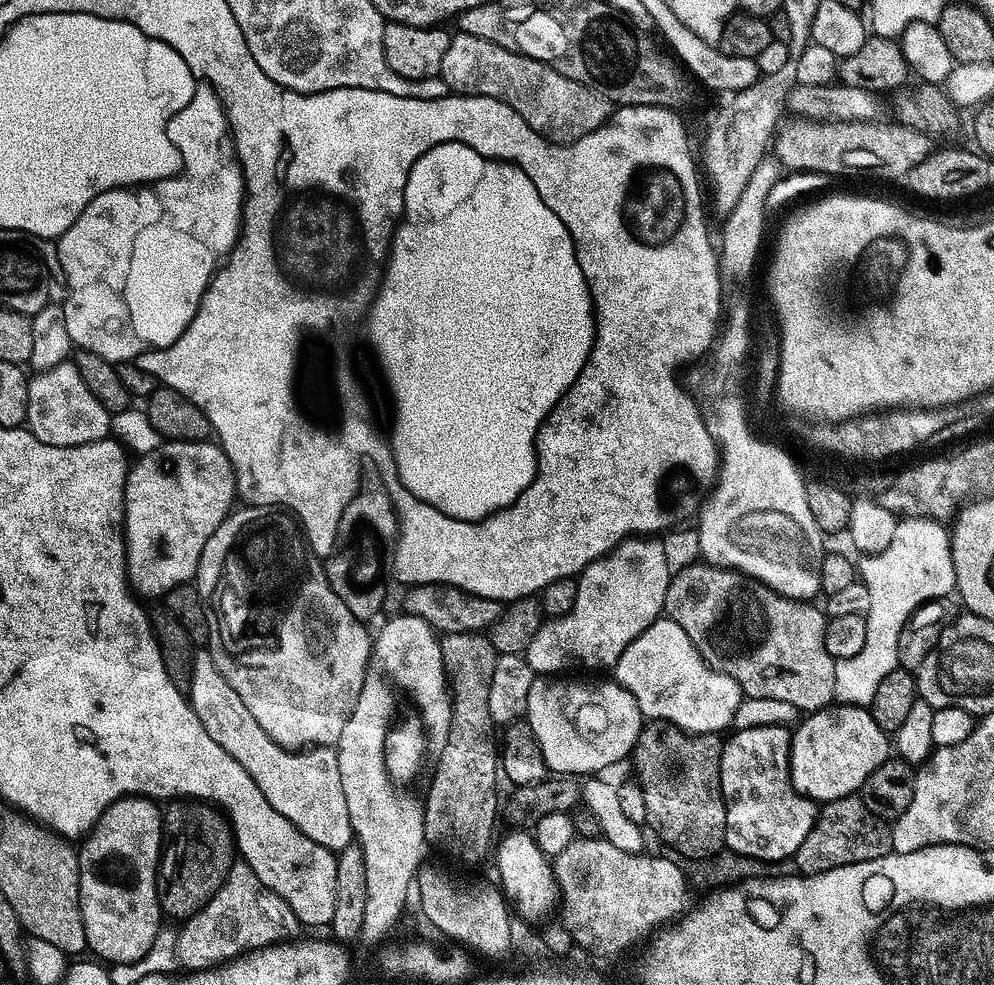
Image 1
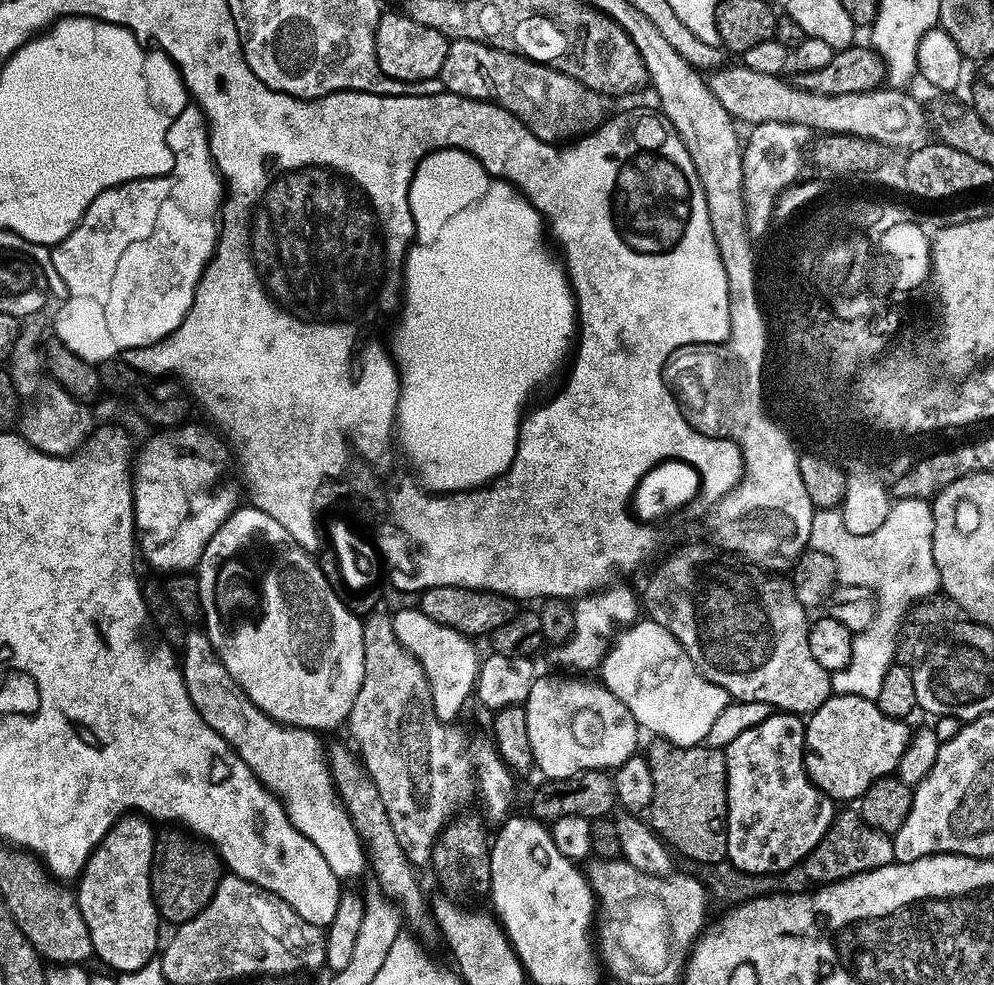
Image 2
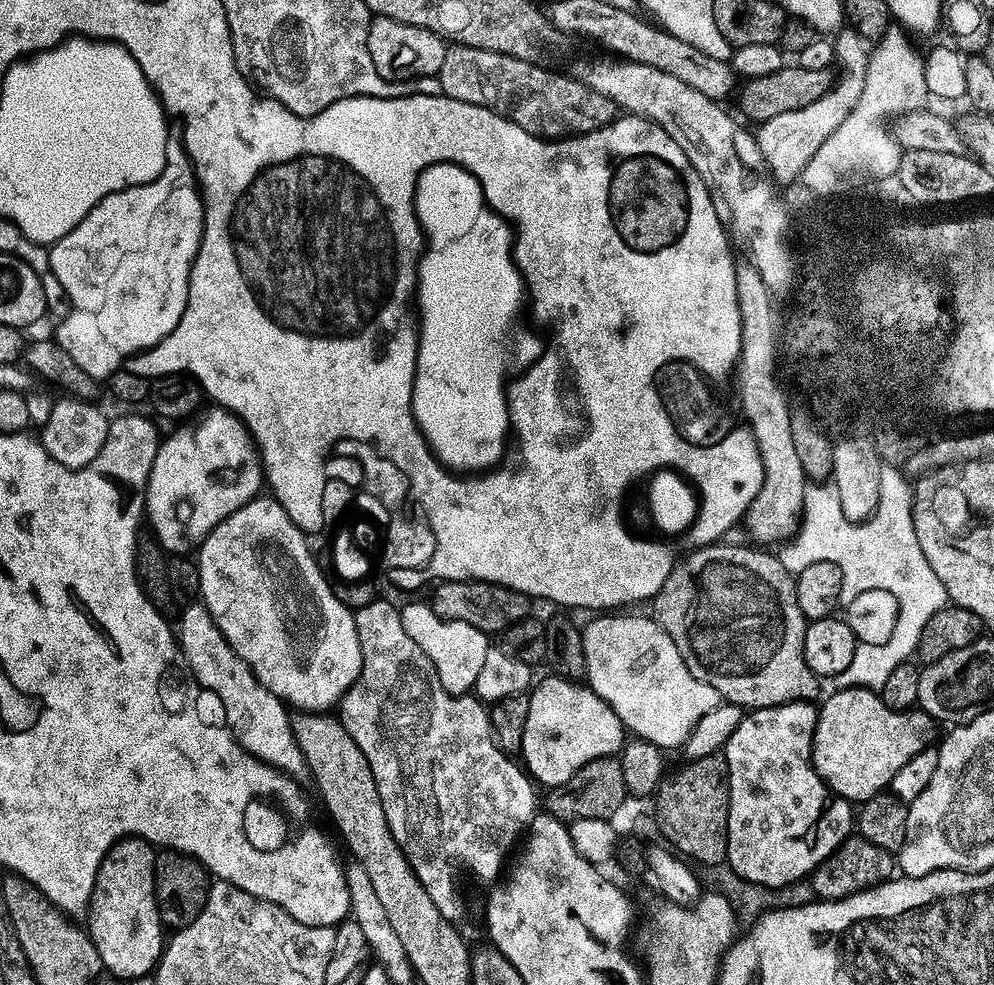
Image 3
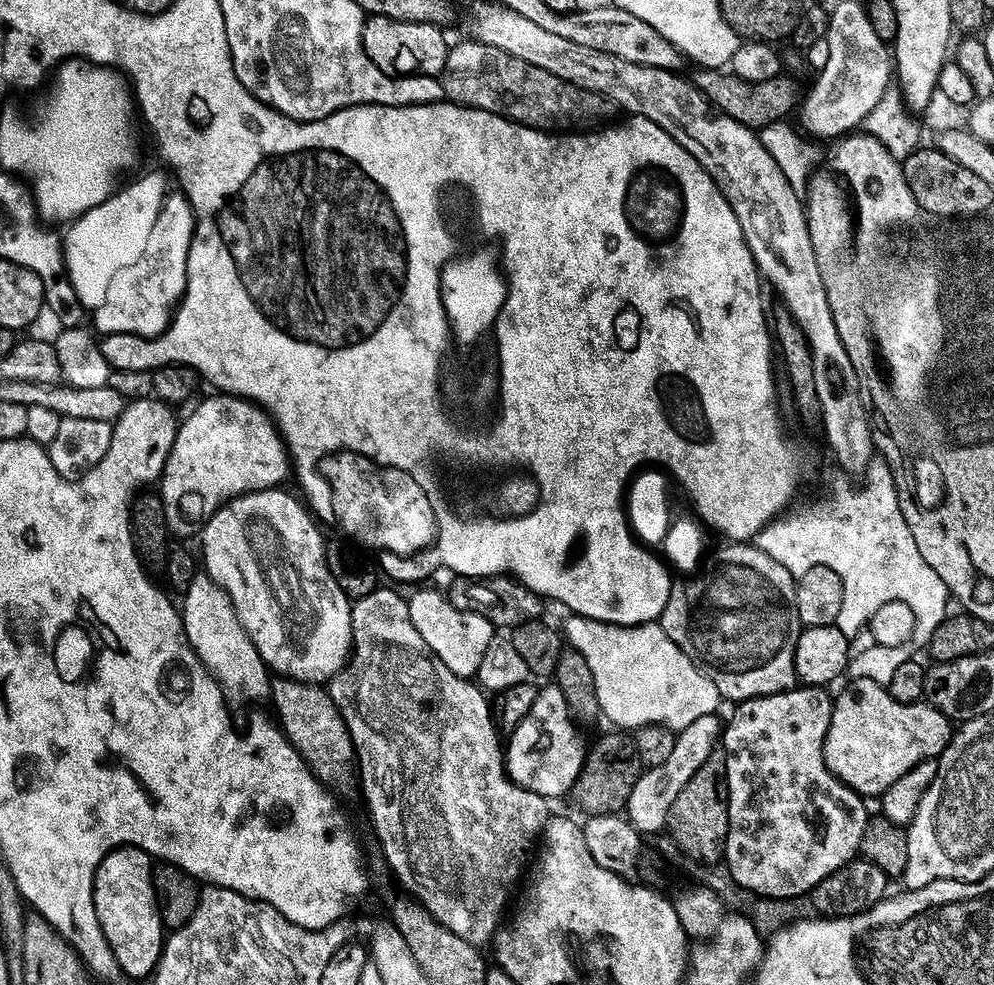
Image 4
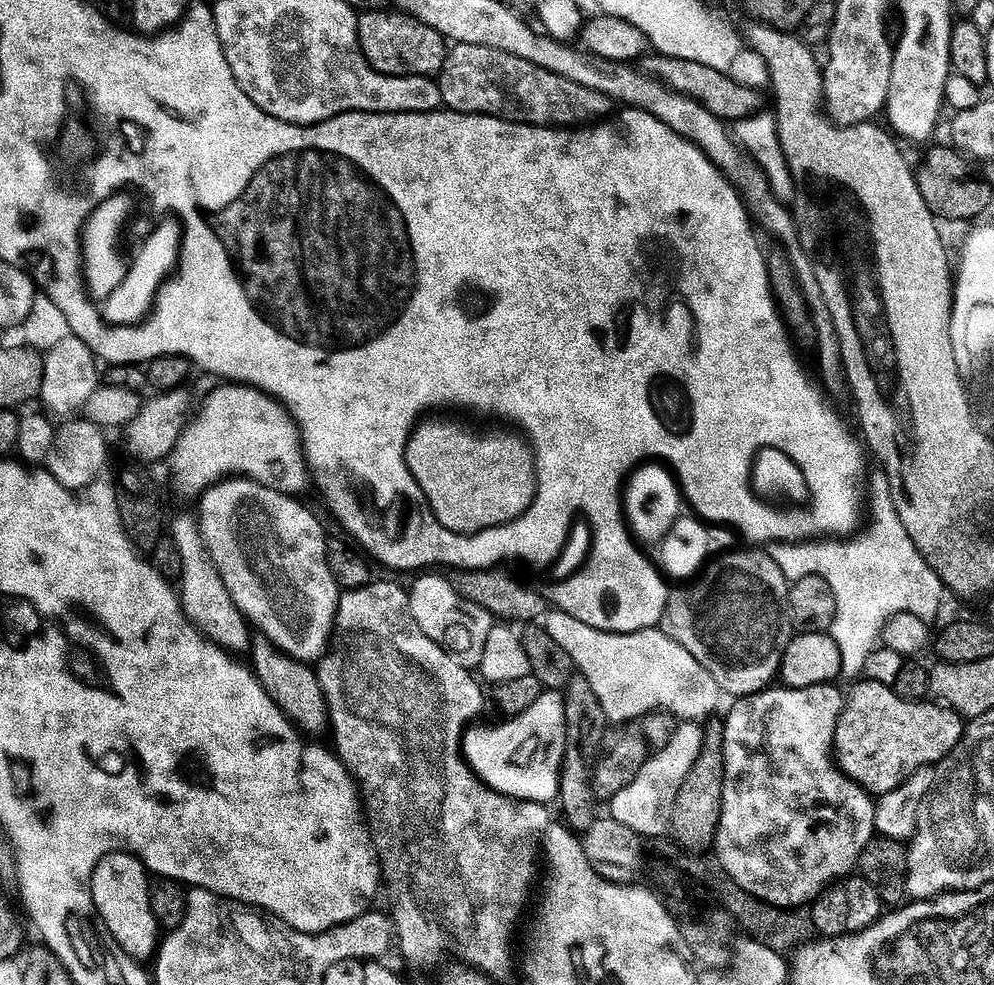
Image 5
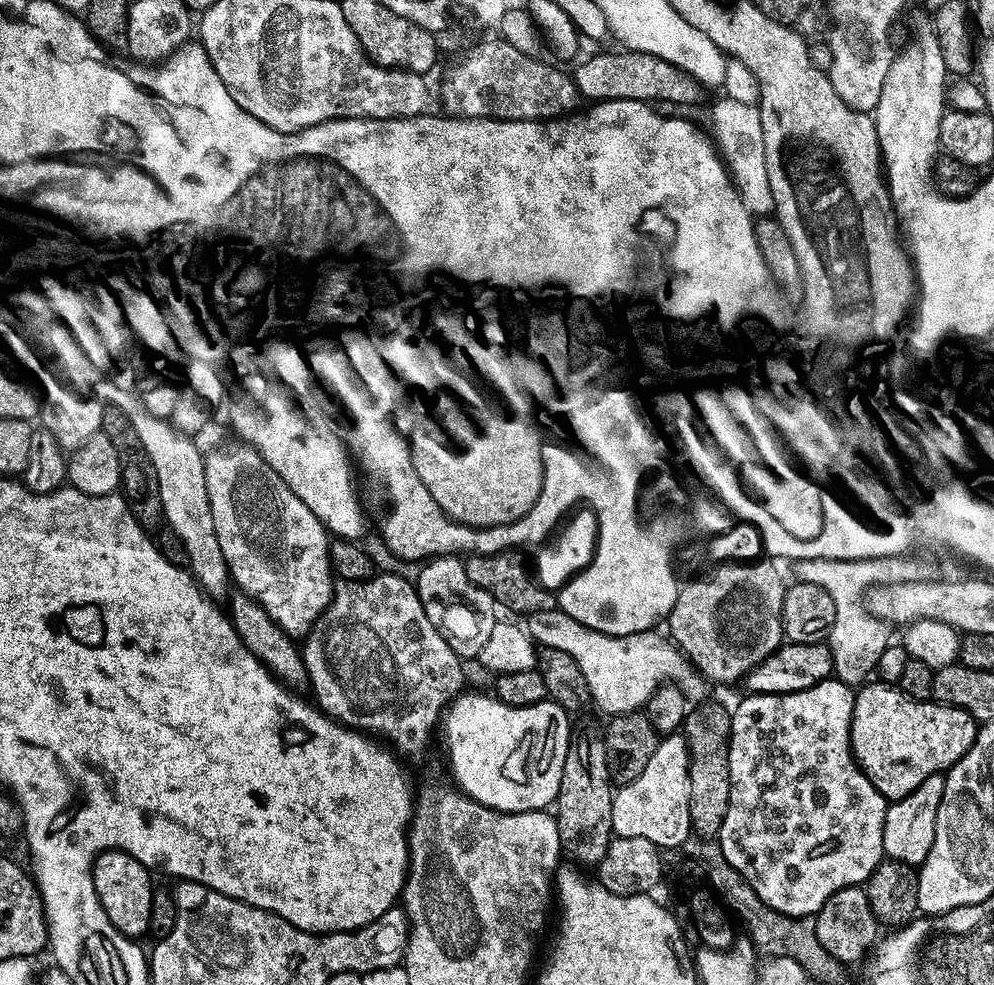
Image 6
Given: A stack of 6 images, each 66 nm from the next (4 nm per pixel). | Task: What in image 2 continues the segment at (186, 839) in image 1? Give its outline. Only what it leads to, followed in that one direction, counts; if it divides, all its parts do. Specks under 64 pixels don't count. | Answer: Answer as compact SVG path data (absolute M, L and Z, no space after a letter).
M172 844L169 848L159 849L156 868L152 872L152 889L156 908L160 911L160 919L165 925L189 924L204 913L206 906L210 906L222 879L222 861L215 851L204 848Z

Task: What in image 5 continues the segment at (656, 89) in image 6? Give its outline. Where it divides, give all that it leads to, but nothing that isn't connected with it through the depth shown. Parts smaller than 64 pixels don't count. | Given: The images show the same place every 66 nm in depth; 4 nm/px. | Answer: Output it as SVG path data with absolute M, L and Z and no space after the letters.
M648 54L642 60L642 72L663 85L664 88L693 99L724 122L737 122L759 113L766 104L765 95L756 89L742 87L725 72L720 72L692 60L677 59L659 54Z

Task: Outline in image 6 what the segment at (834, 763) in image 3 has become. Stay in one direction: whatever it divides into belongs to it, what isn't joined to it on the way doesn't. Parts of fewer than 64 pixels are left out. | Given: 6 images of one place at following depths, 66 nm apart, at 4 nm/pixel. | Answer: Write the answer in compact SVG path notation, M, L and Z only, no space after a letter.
M869 683L856 692L852 718L852 753L885 800L905 800L931 776L947 774L971 750L978 722L966 710L914 701L891 683Z

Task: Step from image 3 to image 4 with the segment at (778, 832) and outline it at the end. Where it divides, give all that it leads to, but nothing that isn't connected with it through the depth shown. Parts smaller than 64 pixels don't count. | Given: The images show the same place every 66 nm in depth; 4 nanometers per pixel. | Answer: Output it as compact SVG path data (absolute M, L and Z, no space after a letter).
M797 686L790 692L745 700L723 729L728 793L728 841L724 860L739 886L766 899L807 896L819 883L861 855L870 815L864 805L865 797L847 788L826 766L824 747L834 703L828 694L823 688Z

